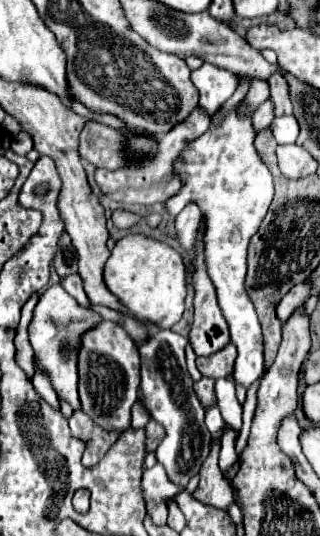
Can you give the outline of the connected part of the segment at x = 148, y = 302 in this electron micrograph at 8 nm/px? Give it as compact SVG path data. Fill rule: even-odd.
M130 233L122 237L104 269L108 289L138 317L156 323L162 329L170 329L180 321L186 299L186 267L182 255L154 237L144 233Z

